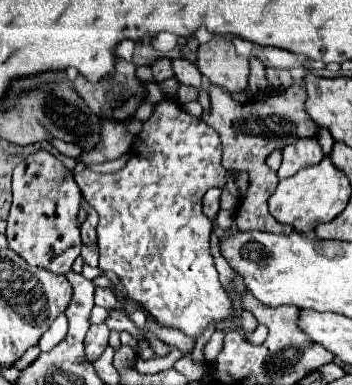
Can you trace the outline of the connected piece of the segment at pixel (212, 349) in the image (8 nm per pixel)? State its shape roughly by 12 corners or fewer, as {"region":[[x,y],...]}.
{"region":[[216,329],[204,348],[207,362],[223,348],[224,332]]}

